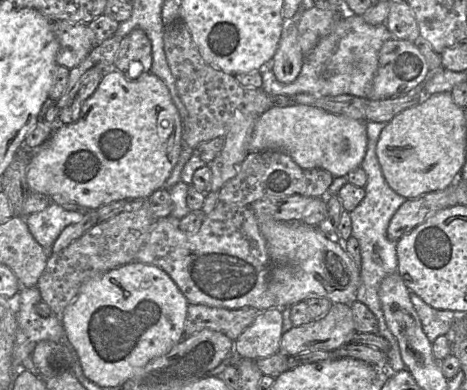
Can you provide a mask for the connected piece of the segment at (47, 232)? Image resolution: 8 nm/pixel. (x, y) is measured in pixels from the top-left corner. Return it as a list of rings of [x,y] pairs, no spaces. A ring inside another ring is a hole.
[[[51,201],[49,206],[41,211],[27,216],[26,222],[34,239],[47,251],[70,224],[80,222],[86,211],[69,211]]]

